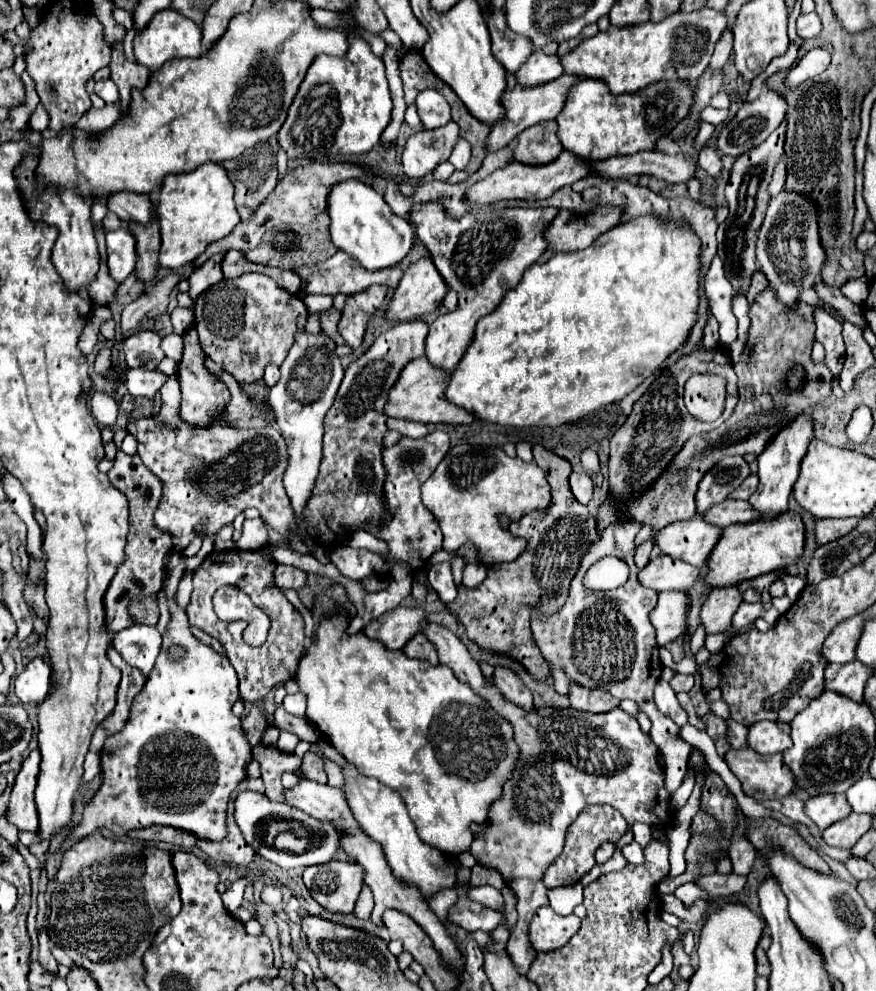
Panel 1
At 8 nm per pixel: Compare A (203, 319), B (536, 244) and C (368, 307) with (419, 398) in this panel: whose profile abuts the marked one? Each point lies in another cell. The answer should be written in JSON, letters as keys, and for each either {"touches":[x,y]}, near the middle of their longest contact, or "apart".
{"A":"apart","B":{"touches":[435,367]},"C":"apart"}

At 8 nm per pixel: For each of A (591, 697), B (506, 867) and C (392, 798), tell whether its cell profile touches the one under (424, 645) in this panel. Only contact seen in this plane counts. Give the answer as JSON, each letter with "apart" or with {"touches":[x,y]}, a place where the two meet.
{"A":"apart","B":{"touches":[432,646]},"C":"apart"}

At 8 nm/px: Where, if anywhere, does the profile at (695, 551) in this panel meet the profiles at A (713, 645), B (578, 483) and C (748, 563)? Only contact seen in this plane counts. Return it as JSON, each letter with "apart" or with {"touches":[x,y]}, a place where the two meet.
{"A":"apart","B":"apart","C":{"touches":[711,550]}}

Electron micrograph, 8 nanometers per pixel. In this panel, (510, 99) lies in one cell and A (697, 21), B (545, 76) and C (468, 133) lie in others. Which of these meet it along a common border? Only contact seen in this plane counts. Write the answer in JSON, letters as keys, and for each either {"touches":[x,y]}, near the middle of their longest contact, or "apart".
{"A":{"touches":[571,75]},"B":{"touches":[540,86]},"C":{"touches":[486,140]}}

